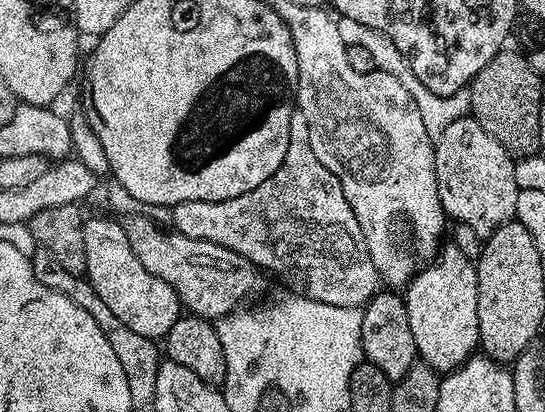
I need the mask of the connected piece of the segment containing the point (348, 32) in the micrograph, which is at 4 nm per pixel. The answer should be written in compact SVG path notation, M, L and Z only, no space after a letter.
M353 17L337 18L337 30L341 33L341 41L361 45L371 54L376 71L384 71L406 82L409 97L413 97L413 101L417 101L421 121L425 121L425 133L429 133L431 140L439 139L441 133L445 133L446 127L453 125L453 121L471 115L470 90L464 89L452 95L429 93L429 89L425 89L425 85L421 85L421 81L417 81L417 73L411 71L406 55L401 53L401 49L397 49L397 45L393 45L393 41L389 37L385 37L385 33L381 33L377 29L369 29L369 25L361 25L361 21L353 21Z

